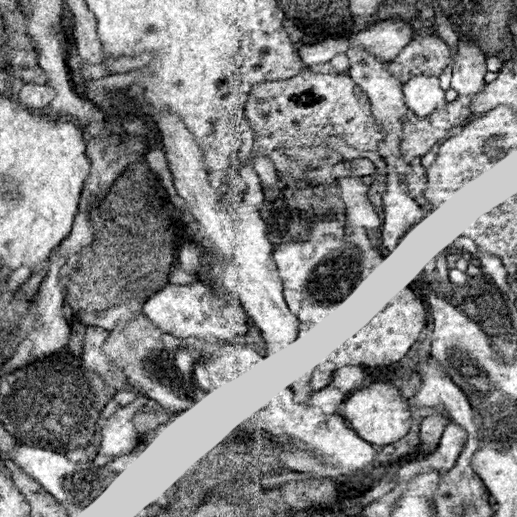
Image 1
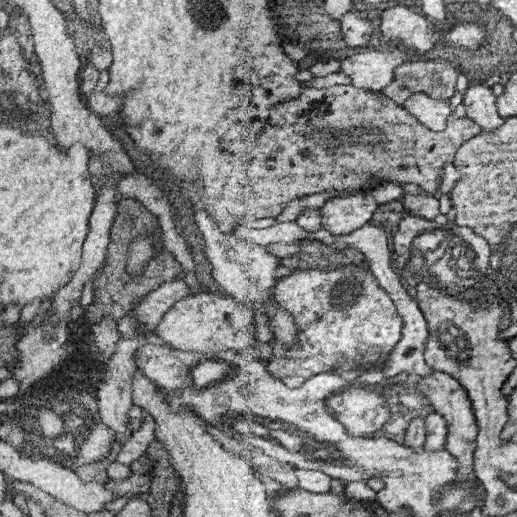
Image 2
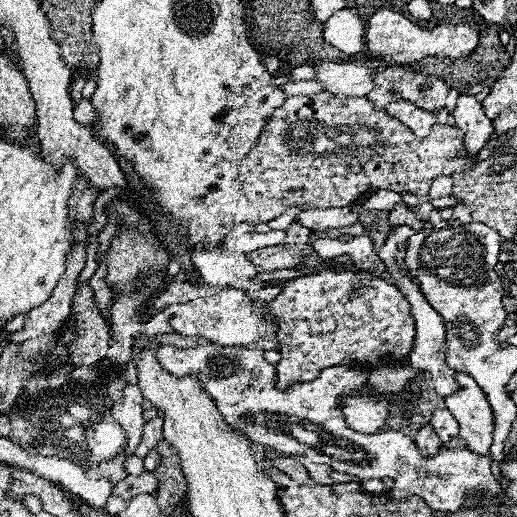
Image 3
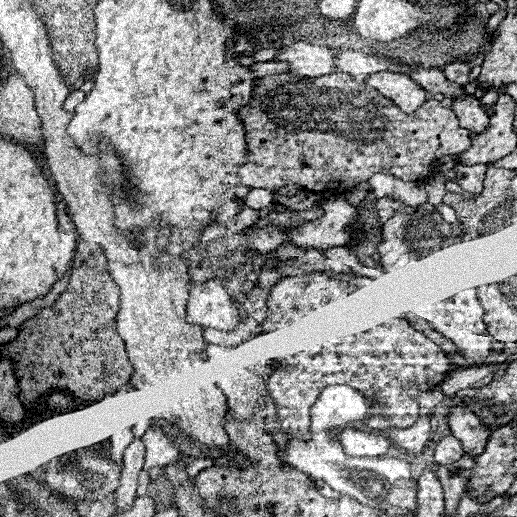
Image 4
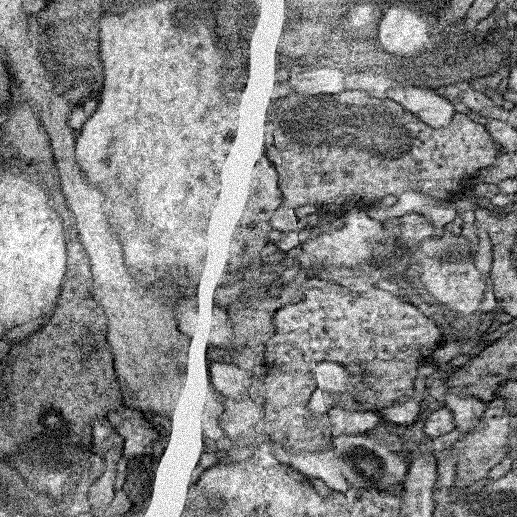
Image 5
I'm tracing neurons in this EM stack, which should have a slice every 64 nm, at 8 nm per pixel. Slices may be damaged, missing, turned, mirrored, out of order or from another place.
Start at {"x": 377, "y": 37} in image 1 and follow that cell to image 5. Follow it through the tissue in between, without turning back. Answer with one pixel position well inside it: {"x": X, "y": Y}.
{"x": 304, "y": 81}

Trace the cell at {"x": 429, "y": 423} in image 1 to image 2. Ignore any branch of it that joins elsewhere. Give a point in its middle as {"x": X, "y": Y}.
{"x": 415, "y": 439}

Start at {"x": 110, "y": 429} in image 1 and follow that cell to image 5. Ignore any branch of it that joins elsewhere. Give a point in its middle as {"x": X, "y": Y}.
{"x": 137, "y": 433}

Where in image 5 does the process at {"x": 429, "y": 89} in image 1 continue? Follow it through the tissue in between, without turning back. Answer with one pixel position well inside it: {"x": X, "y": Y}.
{"x": 432, "y": 111}

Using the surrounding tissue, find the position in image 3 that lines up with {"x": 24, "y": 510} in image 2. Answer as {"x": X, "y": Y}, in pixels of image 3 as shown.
{"x": 36, "y": 505}

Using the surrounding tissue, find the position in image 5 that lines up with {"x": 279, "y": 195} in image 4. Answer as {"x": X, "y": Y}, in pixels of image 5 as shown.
{"x": 301, "y": 213}

